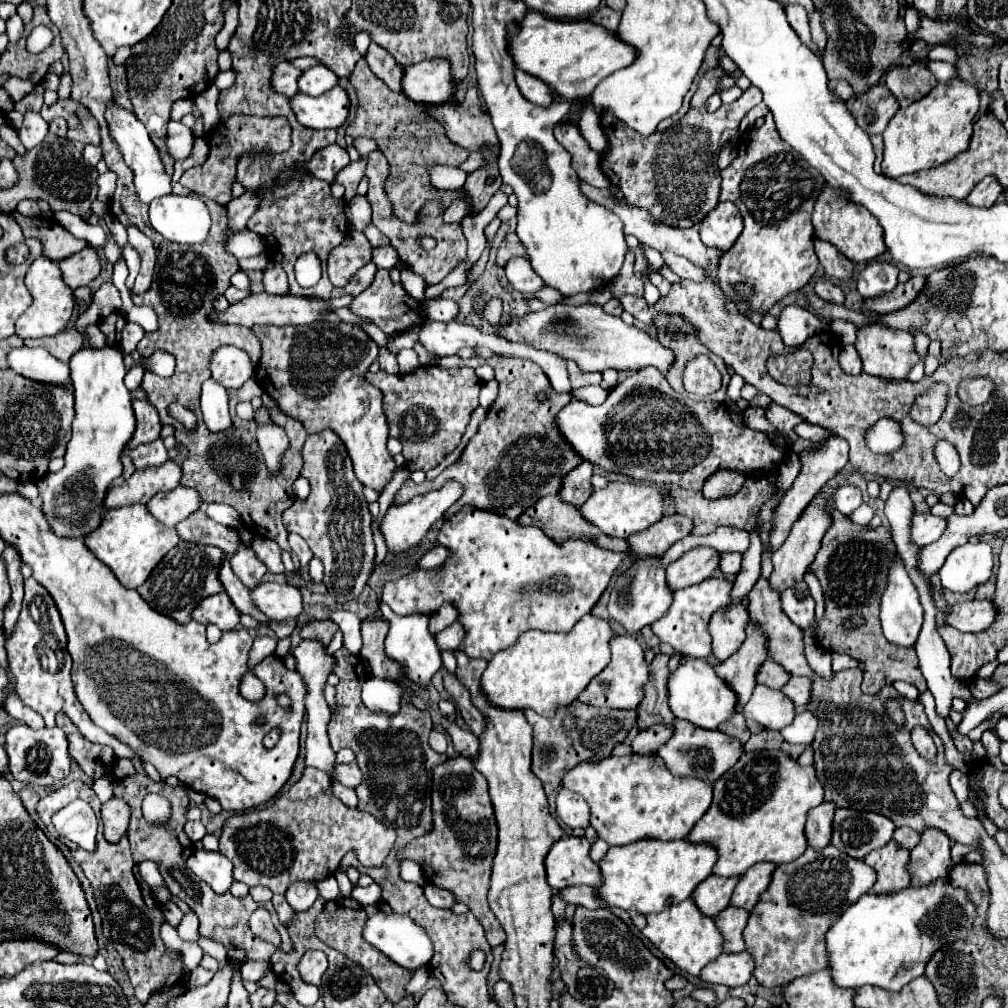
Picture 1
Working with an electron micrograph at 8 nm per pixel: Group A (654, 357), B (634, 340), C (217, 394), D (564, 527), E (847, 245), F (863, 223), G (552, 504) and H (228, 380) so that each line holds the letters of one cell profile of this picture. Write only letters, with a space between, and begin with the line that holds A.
A B
C
D G
E F
H

